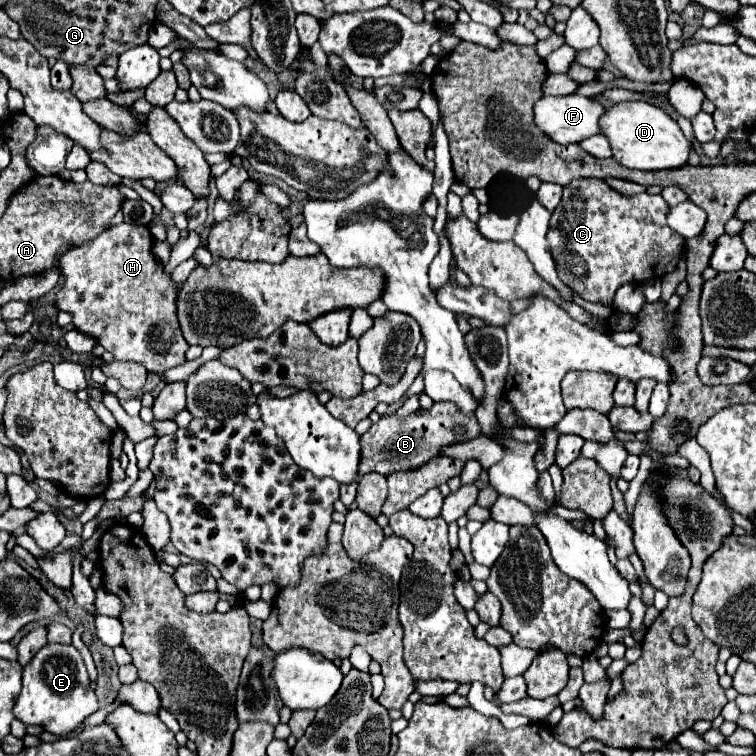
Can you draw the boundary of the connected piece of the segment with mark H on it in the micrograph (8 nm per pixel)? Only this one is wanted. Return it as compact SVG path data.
M119 224L105 230L95 240L67 250L61 258L61 272L65 276L65 284L57 294L57 306L61 310L71 312L73 326L97 338L101 346L109 350L117 360L139 362L149 372L163 374L165 370L185 362L185 352L189 344L179 330L179 322L175 314L175 298L179 284L173 284L171 276L163 272L163 268L155 262L151 246L153 246L153 236L147 226Z

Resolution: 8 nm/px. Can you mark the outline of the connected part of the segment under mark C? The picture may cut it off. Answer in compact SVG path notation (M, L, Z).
M579 178L573 180L573 184L567 184L563 188L563 202L553 210L551 226L547 232L551 256L557 266L559 278L583 300L589 302L601 302L611 304L615 290L625 284L641 284L647 278L661 278L677 268L681 248L685 244L683 236L677 236L667 222L665 214L669 210L669 204L665 204L663 196L651 196L647 192L635 194L635 196L623 196L609 188L605 180L599 178Z

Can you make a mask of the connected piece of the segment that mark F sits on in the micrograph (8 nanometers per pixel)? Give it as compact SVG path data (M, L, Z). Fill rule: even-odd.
M571 94L571 96L543 96L535 104L535 124L545 136L555 140L557 144L571 144L571 142L583 140L585 136L599 134L597 120L603 112L605 110L599 102L595 102L591 98L585 98L585 96L577 96L577 94Z

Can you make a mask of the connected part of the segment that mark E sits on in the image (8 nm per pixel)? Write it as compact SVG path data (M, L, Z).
M47 644L23 668L23 690L19 692L13 714L25 724L39 724L47 732L63 736L77 728L89 714L97 710L97 696L89 688L89 674L75 646Z

